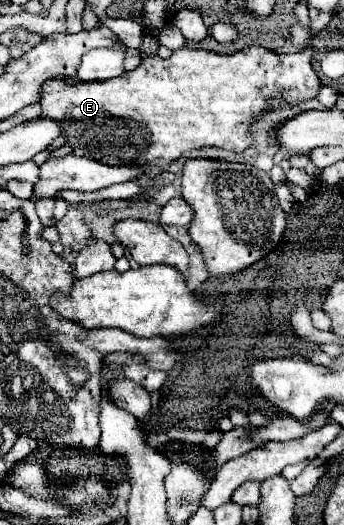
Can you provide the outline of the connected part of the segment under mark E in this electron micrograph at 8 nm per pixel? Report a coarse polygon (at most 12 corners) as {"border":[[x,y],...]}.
{"border":[[144,35],[119,78],[41,86],[75,156],[165,166],[241,152],[315,98],[307,48],[233,56]]}

